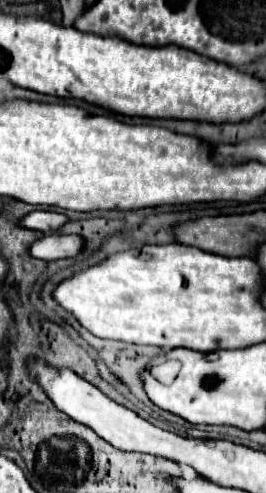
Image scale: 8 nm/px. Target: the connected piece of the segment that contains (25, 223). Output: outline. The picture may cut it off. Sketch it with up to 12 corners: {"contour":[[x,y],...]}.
{"contour":[[31,211],[19,227],[53,233],[69,219],[55,211]]}

